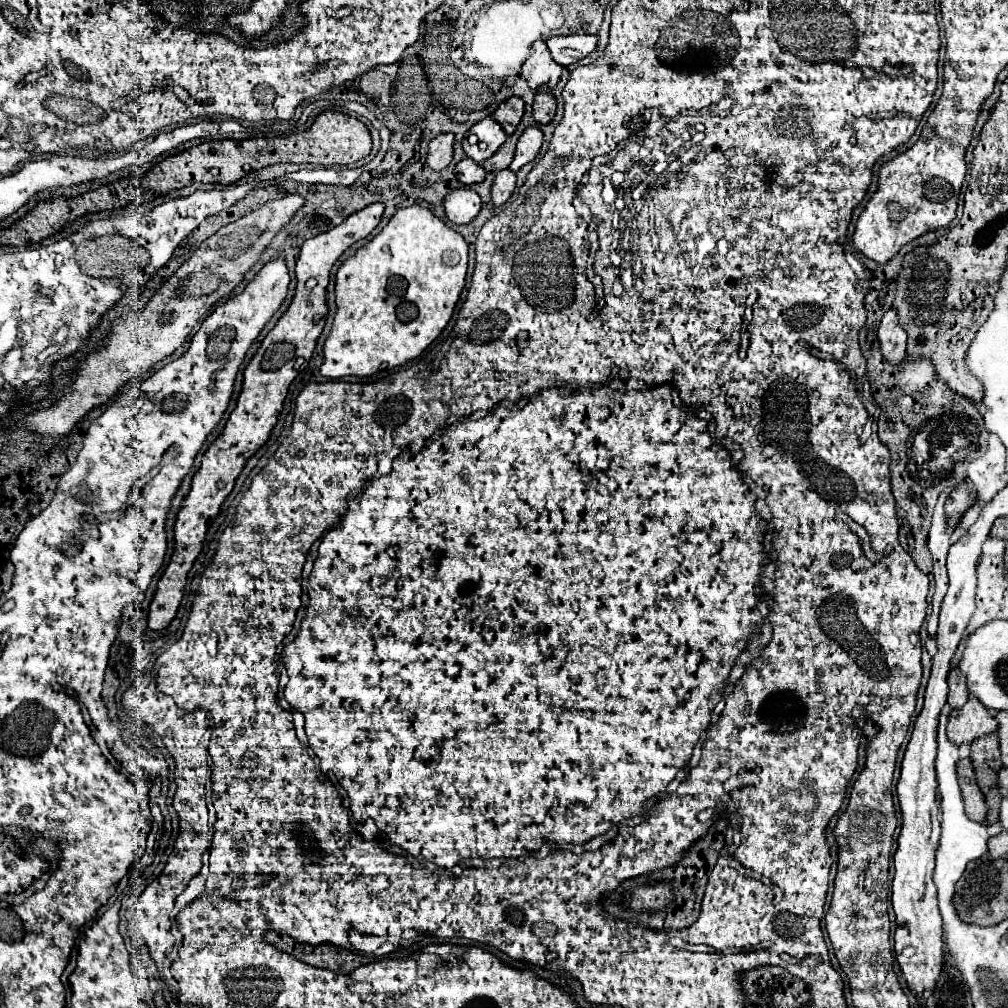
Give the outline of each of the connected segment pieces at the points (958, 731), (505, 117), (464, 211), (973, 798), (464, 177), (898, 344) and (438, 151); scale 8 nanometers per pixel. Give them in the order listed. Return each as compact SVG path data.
M974 695L968 697L966 707L952 709L948 717L948 739L956 745L972 743L974 739L994 733L996 729L998 729L998 721L994 713L982 707L982 703L974 699Z
M510 97L508 101L504 101L494 113L492 117L502 125L502 129L506 131L506 135L512 135L518 127L518 123L522 121L524 115L524 101L520 97Z
M466 187L450 191L444 199L446 215L456 225L470 223L480 213L480 207L482 207L480 197L472 189L466 189Z
M962 759L958 763L958 777L960 777L960 789L964 795L964 807L966 807L966 815L972 821L984 823L986 821L986 799L976 783L976 775L974 775L974 767L972 767L972 759Z
M462 159L456 165L456 177L462 185L472 185L472 183L482 183L486 177L486 171L482 165L478 165L472 159Z
M890 309L880 323L878 329L878 341L882 347L882 355L888 363L898 365L902 363L902 359L906 357L906 331L904 327L898 323L898 315L894 309Z
M442 133L442 135L438 135L436 139L430 141L430 147L428 147L428 165L434 171L442 171L444 167L450 165L452 155L454 155L452 145L454 145L454 135L452 133Z

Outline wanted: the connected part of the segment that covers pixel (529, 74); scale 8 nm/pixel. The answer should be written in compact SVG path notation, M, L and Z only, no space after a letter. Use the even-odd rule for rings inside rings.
M536 41L532 45L532 53L522 67L522 75L528 81L530 89L538 89L540 85L548 85L550 89L556 87L562 75L562 67L552 59L544 41Z

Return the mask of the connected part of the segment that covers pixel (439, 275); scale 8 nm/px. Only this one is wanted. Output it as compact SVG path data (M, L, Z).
M412 205L398 209L390 223L368 245L358 249L356 255L346 259L336 273L338 311L330 337L324 343L324 363L320 367L320 373L330 379L368 377L378 373L382 363L392 369L418 357L448 325L466 285L466 267L468 243L458 231L450 229L426 207Z

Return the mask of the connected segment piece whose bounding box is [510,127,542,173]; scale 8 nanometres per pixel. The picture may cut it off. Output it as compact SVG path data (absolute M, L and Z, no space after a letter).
M528 127L522 137L518 139L518 145L516 145L516 155L514 155L514 161L510 165L510 171L518 171L522 165L534 161L534 157L538 155L542 147L542 131L538 127Z

